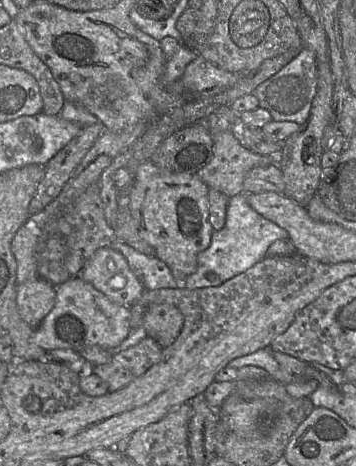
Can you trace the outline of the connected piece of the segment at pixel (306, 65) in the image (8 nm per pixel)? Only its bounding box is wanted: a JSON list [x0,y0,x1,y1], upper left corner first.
[253,47,317,125]

